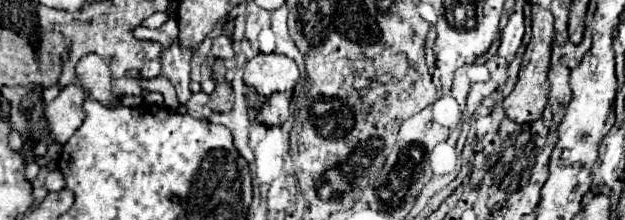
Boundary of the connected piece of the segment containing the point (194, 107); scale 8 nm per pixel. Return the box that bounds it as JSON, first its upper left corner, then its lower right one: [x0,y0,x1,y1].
[187,91,209,117]

